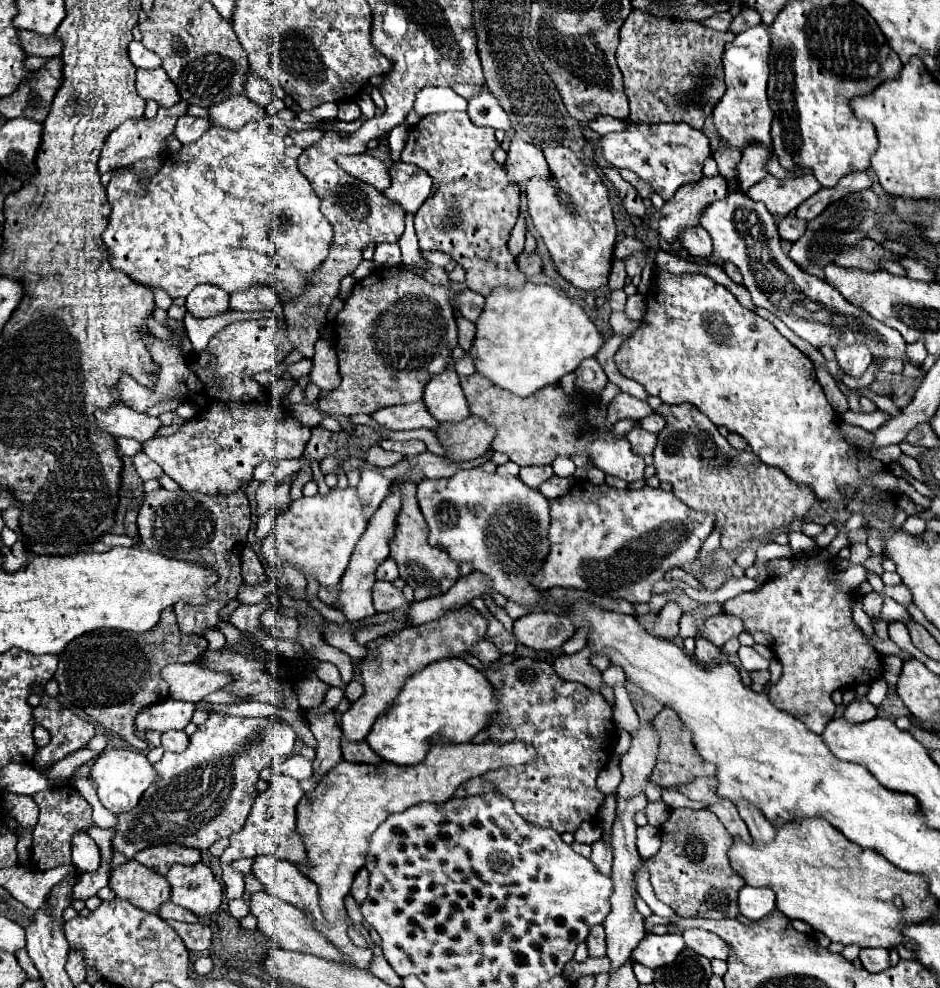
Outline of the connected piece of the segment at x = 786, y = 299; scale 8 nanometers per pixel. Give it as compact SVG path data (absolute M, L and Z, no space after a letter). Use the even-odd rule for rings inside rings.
M734 192L724 200L710 204L702 212L700 226L712 236L714 242L714 252L706 260L730 260L736 264L744 278L742 284L758 308L772 312L796 336L810 342L814 348L830 346L836 350L840 344L868 344L872 362L880 362L876 380L892 384L892 396L914 392L914 378L904 378L902 374L906 348L902 334L874 320L862 308L852 306L826 282L816 280L816 276L808 276L804 270L796 268L796 262L782 252L774 216L764 208L764 204L750 200L742 192Z

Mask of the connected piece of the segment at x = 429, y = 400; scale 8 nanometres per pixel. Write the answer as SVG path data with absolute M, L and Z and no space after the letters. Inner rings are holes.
M448 366L442 374L432 376L424 388L424 404L434 420L442 422L460 422L470 416L468 402L458 382L458 374Z

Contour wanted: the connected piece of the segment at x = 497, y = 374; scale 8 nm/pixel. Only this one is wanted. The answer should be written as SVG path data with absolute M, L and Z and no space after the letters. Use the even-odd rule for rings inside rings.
M526 282L520 290L500 286L486 296L480 320L476 320L476 340L468 354L476 374L526 398L548 384L560 382L564 374L574 372L578 364L594 356L604 342L602 332L568 296L558 294L552 286Z

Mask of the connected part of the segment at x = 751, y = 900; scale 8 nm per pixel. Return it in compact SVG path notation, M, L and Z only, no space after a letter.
M744 886L740 890L740 912L750 918L750 920L760 920L766 914L776 910L776 896L770 888L762 886L762 888L754 888L754 886Z

